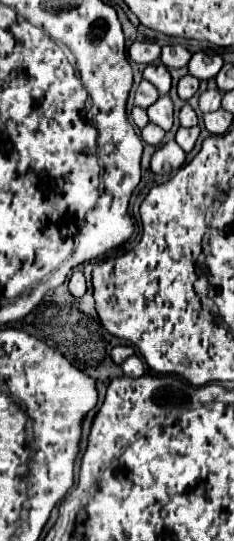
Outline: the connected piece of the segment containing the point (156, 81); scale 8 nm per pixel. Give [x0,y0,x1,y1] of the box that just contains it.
[143,64,171,94]

